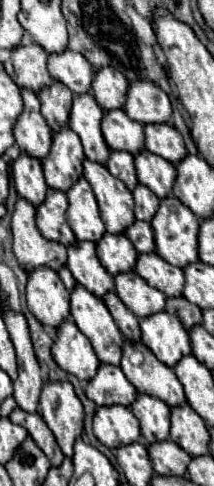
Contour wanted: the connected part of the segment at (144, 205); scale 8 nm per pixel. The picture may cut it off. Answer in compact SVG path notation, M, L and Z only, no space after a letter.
M137 185L133 189L133 199L135 199L135 217L141 219L141 221L149 221L155 211L157 211L157 203L159 203L159 197L153 195L153 191L149 191L149 187L145 185Z

